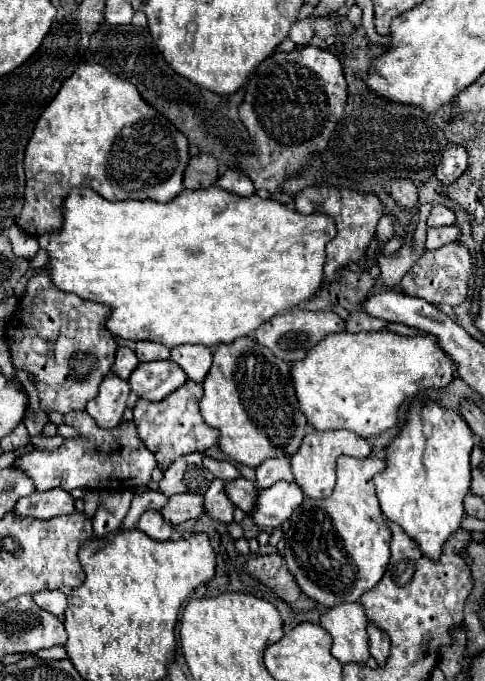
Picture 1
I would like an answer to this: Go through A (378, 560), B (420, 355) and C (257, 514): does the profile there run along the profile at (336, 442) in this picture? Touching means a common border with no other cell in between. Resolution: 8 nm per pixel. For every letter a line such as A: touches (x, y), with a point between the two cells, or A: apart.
A: touches (335, 475)
B: touches (341, 429)
C: touches (299, 488)

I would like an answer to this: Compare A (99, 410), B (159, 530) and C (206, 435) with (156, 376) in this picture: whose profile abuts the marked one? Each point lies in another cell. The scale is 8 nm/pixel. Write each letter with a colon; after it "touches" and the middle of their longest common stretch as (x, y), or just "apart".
A: touches (129, 385)
B: apart
C: touches (165, 397)

